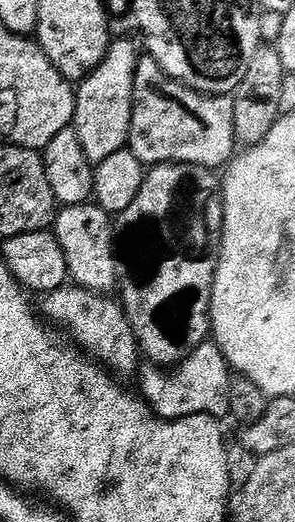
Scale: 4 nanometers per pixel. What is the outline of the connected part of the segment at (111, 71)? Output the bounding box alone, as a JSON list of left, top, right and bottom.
[72,39,139,166]

